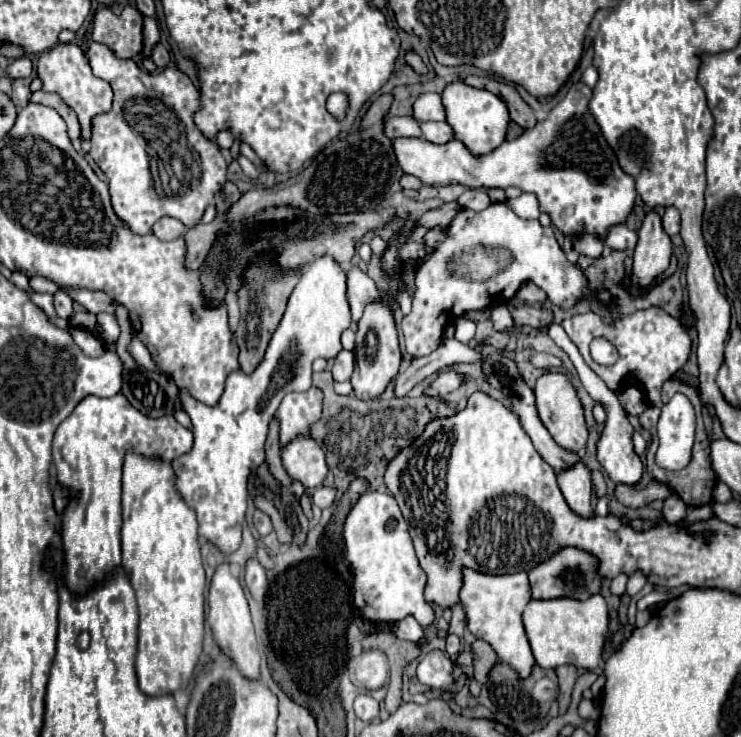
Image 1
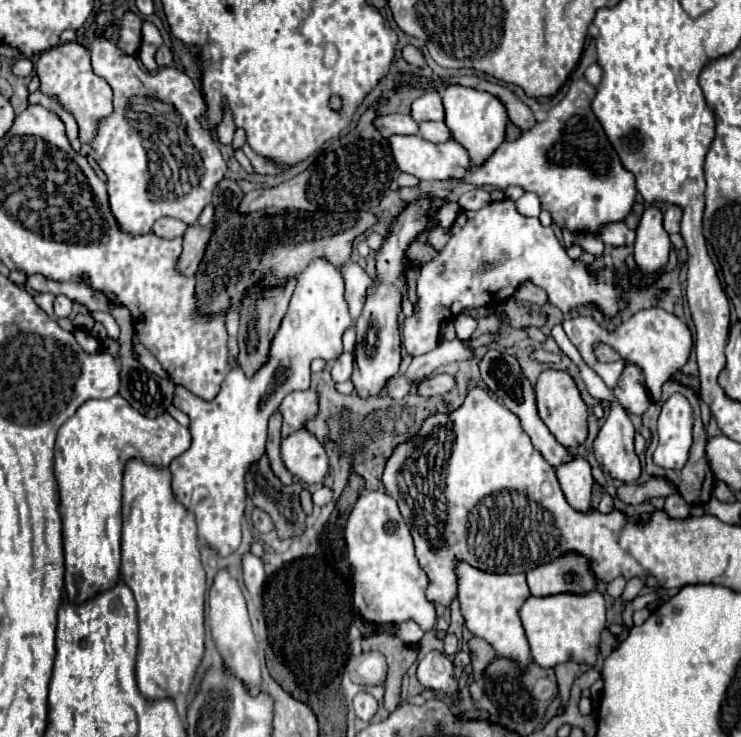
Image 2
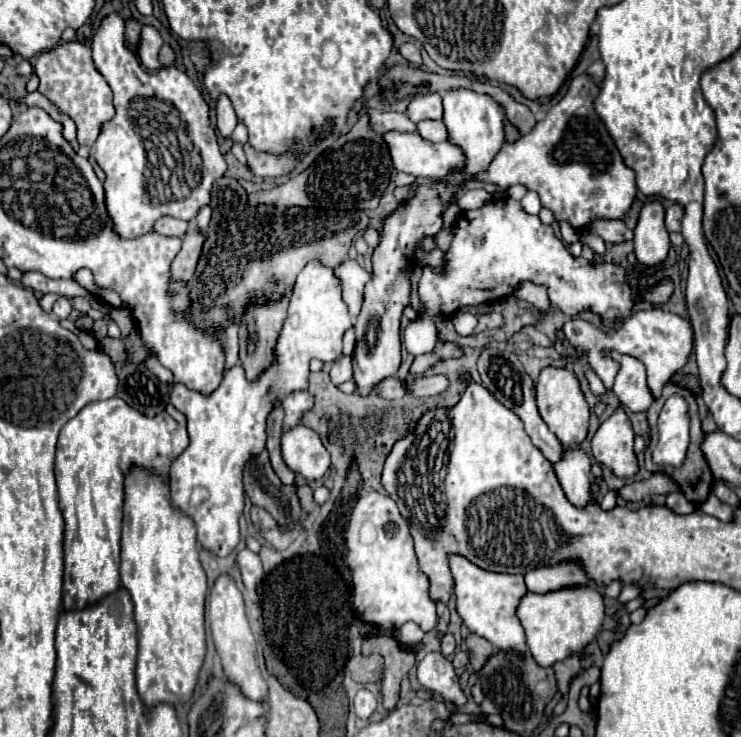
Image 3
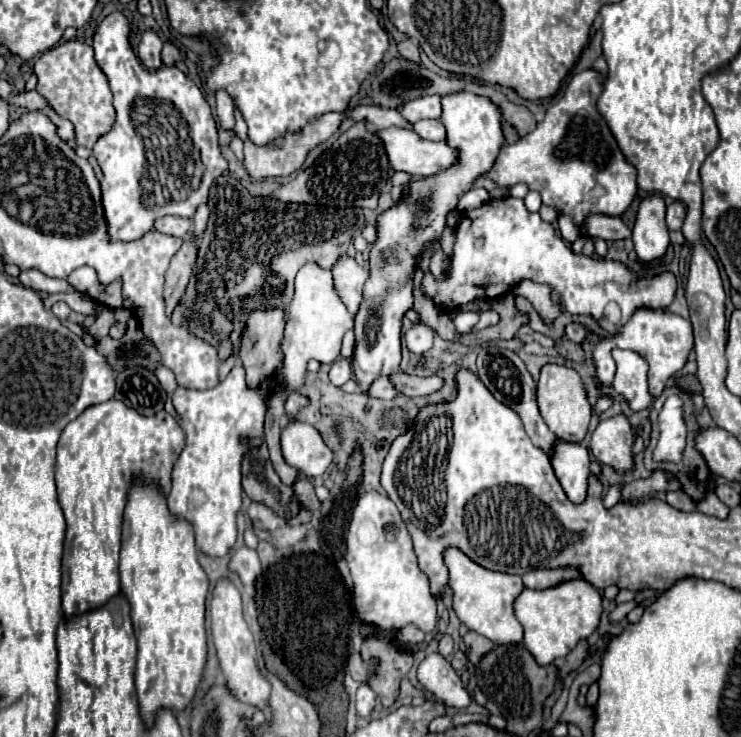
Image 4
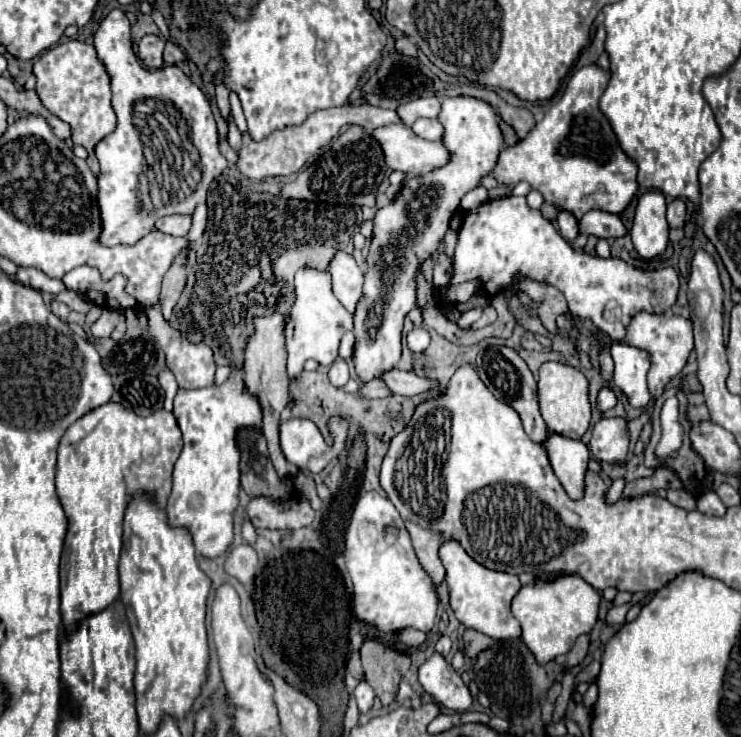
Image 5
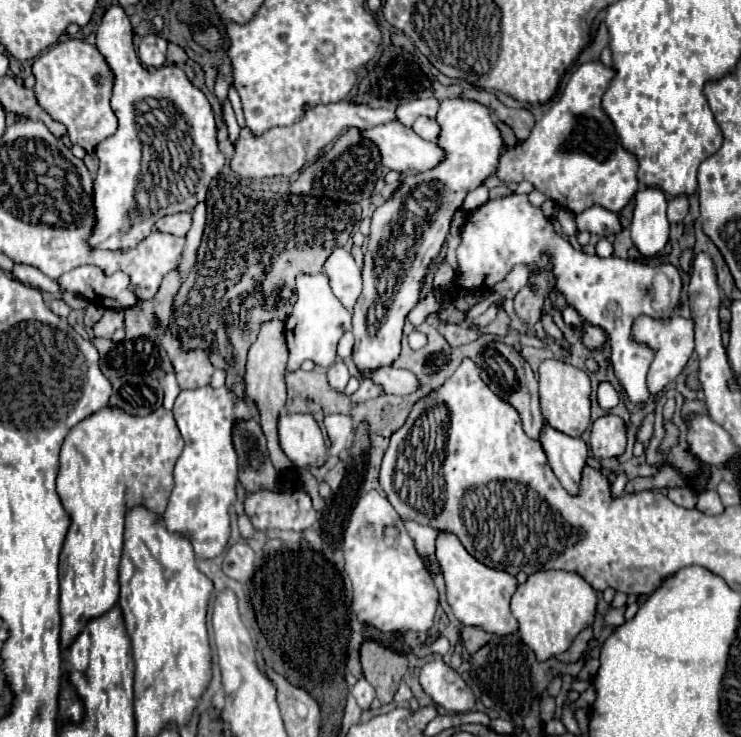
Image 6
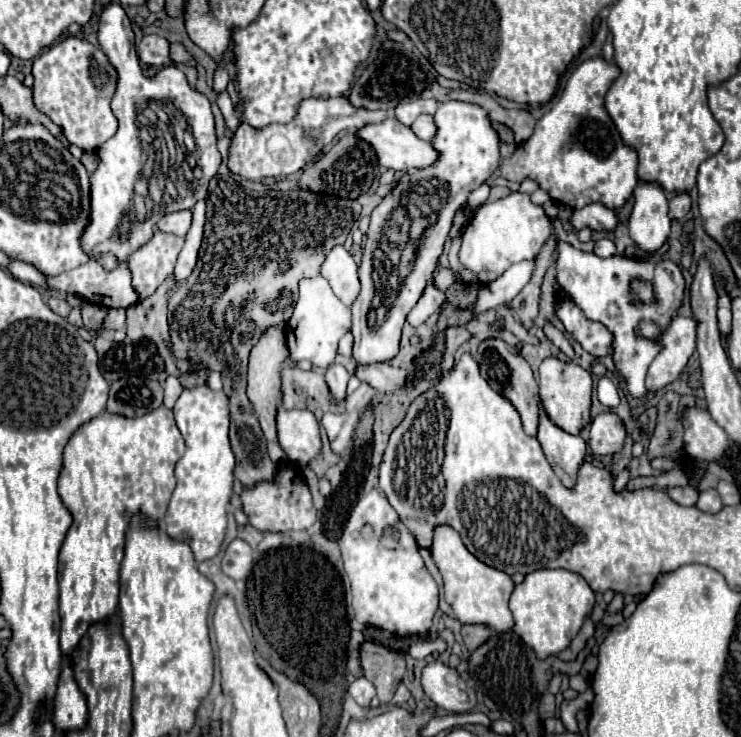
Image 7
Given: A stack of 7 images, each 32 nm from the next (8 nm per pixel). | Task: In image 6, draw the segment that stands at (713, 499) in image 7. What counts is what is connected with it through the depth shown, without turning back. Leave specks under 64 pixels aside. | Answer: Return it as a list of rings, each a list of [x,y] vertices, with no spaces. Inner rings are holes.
[[[706,490],[698,496],[698,506],[696,506],[700,512],[704,514],[720,514],[724,512],[724,506],[720,502],[720,496],[714,492],[714,490]]]

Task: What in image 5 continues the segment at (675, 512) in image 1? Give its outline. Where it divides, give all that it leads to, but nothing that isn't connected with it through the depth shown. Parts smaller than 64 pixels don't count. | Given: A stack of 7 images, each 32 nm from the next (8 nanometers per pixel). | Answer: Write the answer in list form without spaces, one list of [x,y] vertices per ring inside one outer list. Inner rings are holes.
[[[684,488],[682,490],[668,490],[666,496],[674,506],[684,508],[684,510],[696,510],[696,498],[692,494],[688,494]]]

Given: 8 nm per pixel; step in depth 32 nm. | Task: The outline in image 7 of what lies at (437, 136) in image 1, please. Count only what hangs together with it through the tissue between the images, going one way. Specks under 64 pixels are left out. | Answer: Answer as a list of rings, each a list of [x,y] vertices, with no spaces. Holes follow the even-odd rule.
[[[422,114],[416,118],[416,122],[410,126],[412,132],[422,138],[422,140],[432,140],[432,136],[436,136],[436,124],[434,124],[434,118],[428,116],[428,114]]]

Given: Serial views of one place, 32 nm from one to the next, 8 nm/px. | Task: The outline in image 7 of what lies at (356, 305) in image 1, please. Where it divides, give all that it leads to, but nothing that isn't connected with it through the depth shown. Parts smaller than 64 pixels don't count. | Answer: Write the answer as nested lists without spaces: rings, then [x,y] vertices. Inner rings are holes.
[[[334,246],[322,264],[322,276],[334,288],[334,294],[350,308],[360,292],[358,266],[344,246]]]

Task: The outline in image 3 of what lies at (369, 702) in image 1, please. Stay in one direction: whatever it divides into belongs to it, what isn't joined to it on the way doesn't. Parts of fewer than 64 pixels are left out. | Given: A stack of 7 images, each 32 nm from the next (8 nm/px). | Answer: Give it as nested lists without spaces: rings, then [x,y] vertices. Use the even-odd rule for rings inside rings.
[[[366,688],[358,690],[358,694],[354,698],[354,708],[356,708],[356,716],[358,718],[368,720],[376,712],[376,706],[378,706],[378,702],[376,702],[376,698],[374,698],[372,692],[368,692]]]

